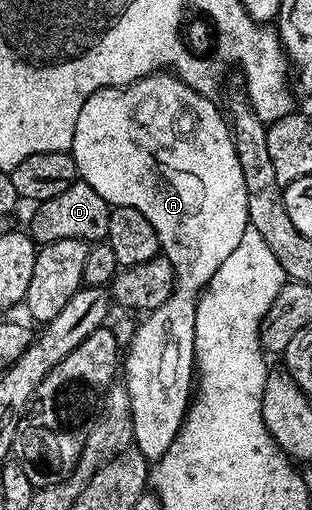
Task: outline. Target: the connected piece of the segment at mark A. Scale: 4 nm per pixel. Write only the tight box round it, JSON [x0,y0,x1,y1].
[71,70,250,462]

